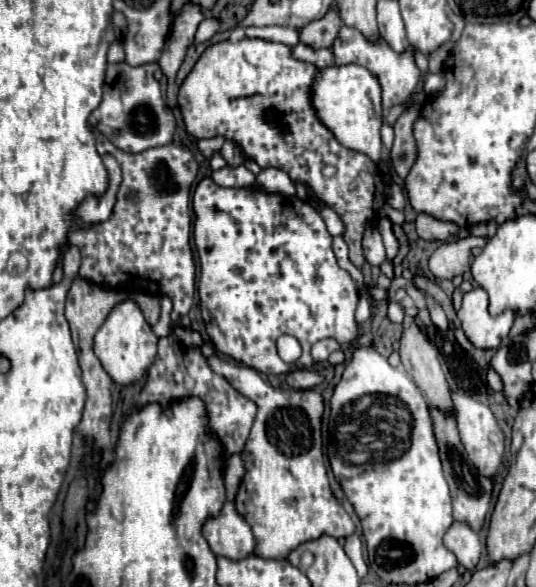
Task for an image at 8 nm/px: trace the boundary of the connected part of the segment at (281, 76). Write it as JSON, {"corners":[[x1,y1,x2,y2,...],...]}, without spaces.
{"corners":[[264,39,214,43,202,53,180,85,178,107,186,131,196,139,220,135,236,141,244,155,254,159,260,169,282,169,294,183,310,187,342,219,350,261,362,269,366,265,362,235,376,221,382,207,382,201,376,201,378,165,368,155,340,145,318,119,312,105,312,85,318,71,316,65,294,59,292,49,284,43]]}

